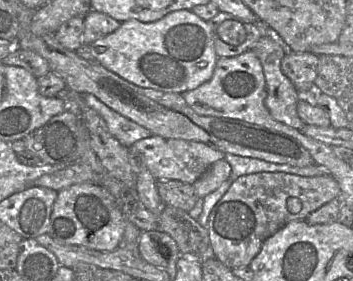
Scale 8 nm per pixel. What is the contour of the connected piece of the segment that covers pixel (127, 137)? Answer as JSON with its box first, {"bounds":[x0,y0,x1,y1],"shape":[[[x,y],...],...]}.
{"bounds":[82,94,152,148],"shape":[[[92,94],[82,95],[86,106],[94,109],[105,121],[109,132],[122,144],[130,148],[137,141],[148,138],[152,133],[145,131],[136,123],[109,108]]]}

